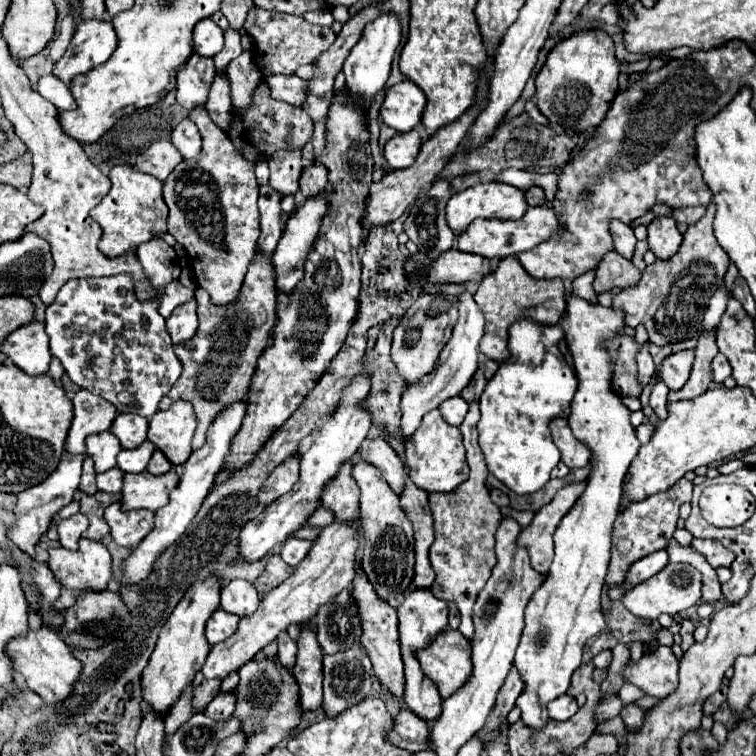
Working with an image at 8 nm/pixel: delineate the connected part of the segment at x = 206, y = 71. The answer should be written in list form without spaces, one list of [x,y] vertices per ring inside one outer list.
[[[192,54],[176,74],[176,100],[186,110],[206,104],[208,88],[214,80],[216,68],[212,58]]]

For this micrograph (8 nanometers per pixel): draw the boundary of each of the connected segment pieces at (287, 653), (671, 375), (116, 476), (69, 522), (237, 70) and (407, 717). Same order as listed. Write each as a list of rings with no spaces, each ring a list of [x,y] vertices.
[[[282,632],[282,634],[278,636],[278,640],[280,640],[280,646],[278,646],[276,658],[278,658],[280,666],[284,666],[284,668],[292,674],[292,670],[294,670],[294,666],[296,666],[296,650],[298,650],[298,646],[296,646],[296,642],[288,636],[288,632]]]
[[[692,350],[676,352],[660,364],[658,378],[662,382],[666,382],[670,390],[680,390],[686,384],[688,376],[690,376],[692,362],[694,362],[694,352]]]
[[[116,466],[114,470],[106,470],[104,474],[98,474],[96,484],[98,484],[98,490],[114,494],[114,492],[120,492],[122,480],[124,480],[124,472]]]
[[[82,512],[60,520],[58,522],[58,536],[60,536],[60,544],[68,550],[76,550],[78,540],[82,536],[82,532],[88,528],[88,518],[84,518]]]
[[[244,50],[240,54],[240,58],[234,58],[228,64],[226,74],[228,74],[230,84],[232,84],[232,106],[236,106],[238,110],[248,108],[252,90],[262,80],[262,74],[260,74],[258,66],[254,64],[252,54],[248,50]]]
[[[402,708],[398,716],[394,718],[394,730],[388,734],[390,742],[394,746],[400,746],[408,752],[418,752],[418,750],[428,750],[428,722],[412,714],[412,710]]]

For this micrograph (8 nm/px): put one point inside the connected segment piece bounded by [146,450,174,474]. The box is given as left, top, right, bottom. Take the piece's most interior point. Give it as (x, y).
(158, 465)

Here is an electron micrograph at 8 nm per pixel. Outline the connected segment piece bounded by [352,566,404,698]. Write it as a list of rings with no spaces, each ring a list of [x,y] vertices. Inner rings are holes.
[[[356,566],[356,578],[352,580],[352,596],[356,598],[358,604],[358,614],[360,614],[360,624],[362,624],[362,636],[360,642],[366,648],[372,664],[376,678],[380,684],[388,690],[388,694],[402,698],[404,696],[404,662],[400,656],[400,642],[398,642],[398,618],[396,618],[396,608],[384,602],[374,586],[368,582],[368,576],[362,572],[360,566]]]

